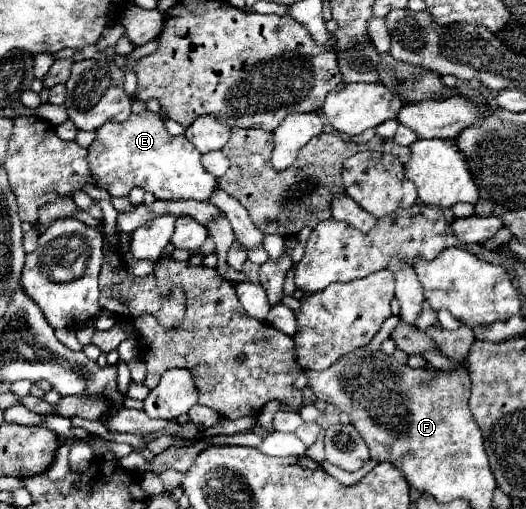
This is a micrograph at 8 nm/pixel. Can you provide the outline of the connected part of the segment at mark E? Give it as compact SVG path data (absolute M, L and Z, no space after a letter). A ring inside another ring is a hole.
M141 112L141 114L131 114L125 122L109 122L97 128L97 138L89 146L87 152L87 162L89 162L89 174L91 180L97 188L103 188L109 192L113 198L127 196L131 188L139 186L145 192L151 192L155 198L161 200L209 200L211 192L217 188L217 178L211 176L209 172L203 170L201 166L201 154L195 150L195 146L185 138L185 136L171 136L165 130L165 122L161 120L159 114L155 112Z

